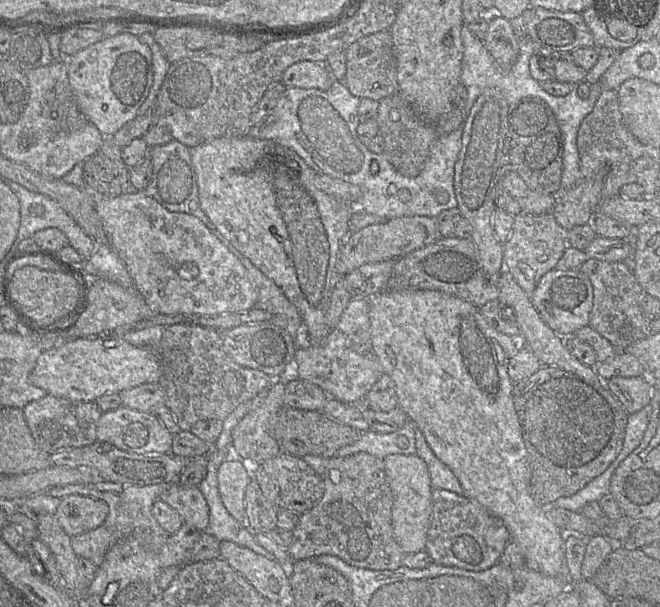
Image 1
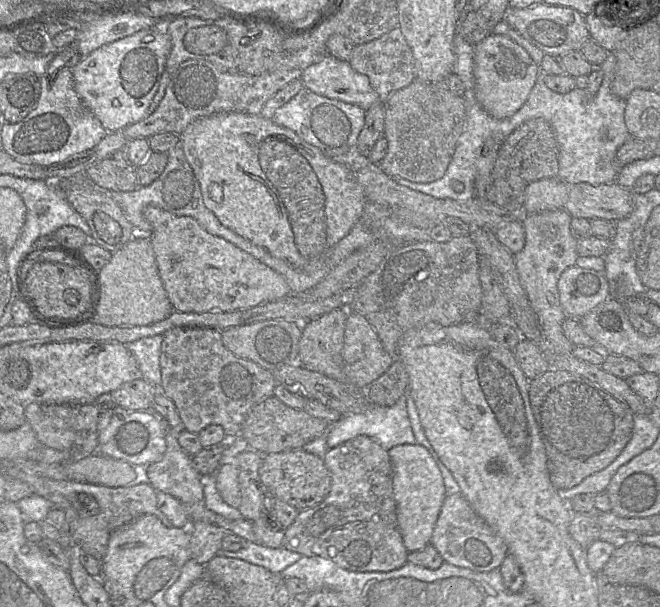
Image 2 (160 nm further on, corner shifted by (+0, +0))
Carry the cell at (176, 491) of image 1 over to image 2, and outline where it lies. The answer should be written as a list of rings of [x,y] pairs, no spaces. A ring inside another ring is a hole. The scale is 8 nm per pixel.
[[[169,427],[164,456],[142,469],[142,477],[157,492],[175,497],[184,506],[204,501],[203,477],[195,470],[192,457],[180,446],[178,435]]]

